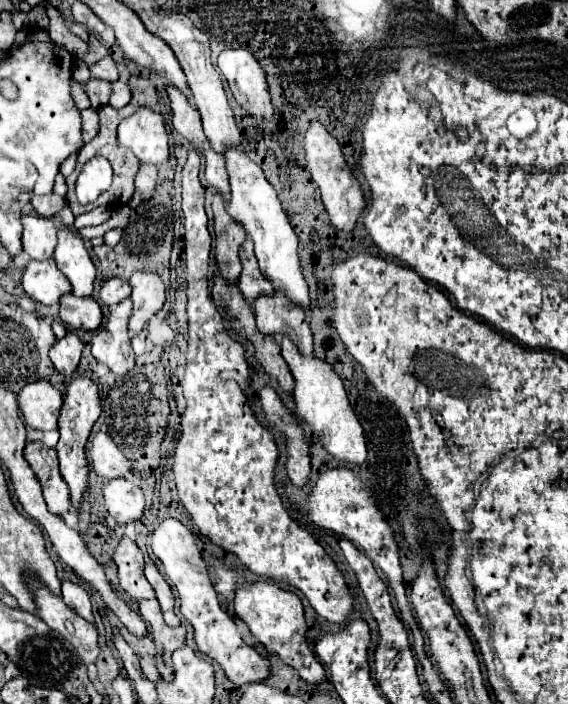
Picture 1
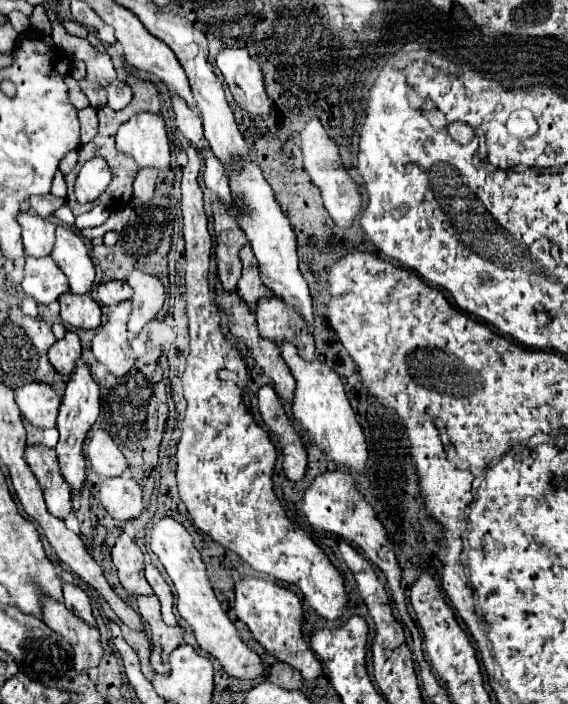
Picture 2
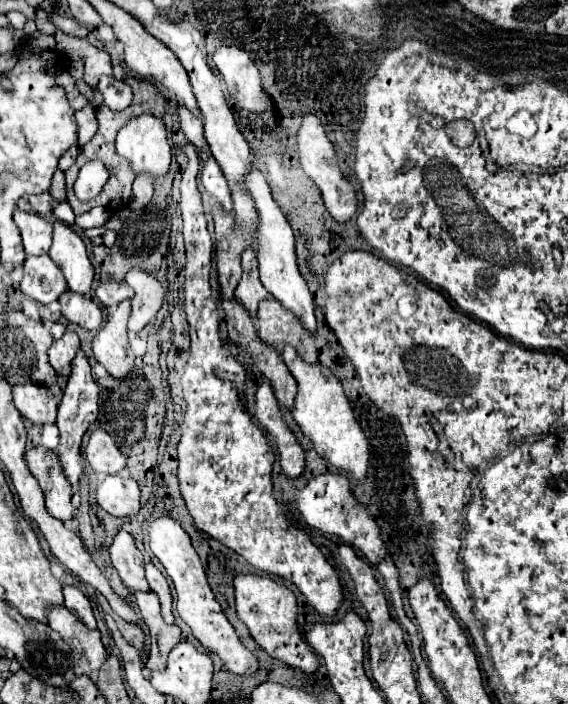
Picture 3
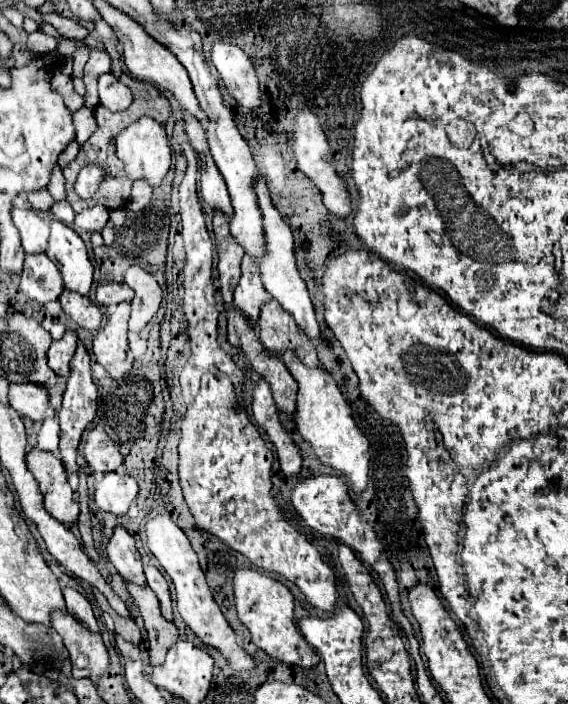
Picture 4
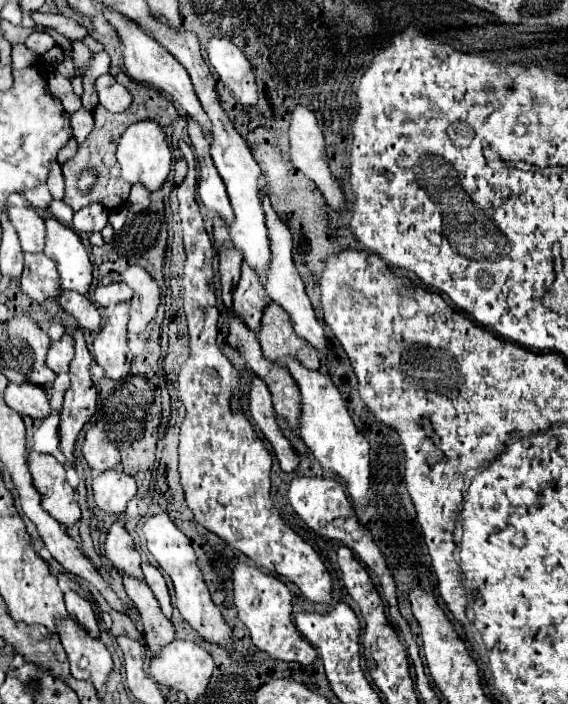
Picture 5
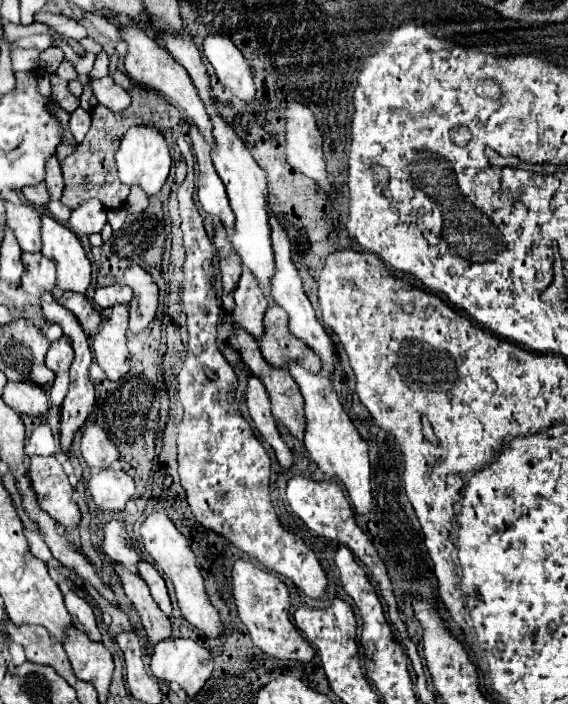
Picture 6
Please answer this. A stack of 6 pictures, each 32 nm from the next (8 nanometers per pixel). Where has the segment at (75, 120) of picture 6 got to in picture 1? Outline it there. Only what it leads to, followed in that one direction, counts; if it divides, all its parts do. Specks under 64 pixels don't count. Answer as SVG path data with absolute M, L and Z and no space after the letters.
M86 108L82 110L82 136L84 136L84 142L90 142L100 130L100 124L98 124L98 112L94 108Z

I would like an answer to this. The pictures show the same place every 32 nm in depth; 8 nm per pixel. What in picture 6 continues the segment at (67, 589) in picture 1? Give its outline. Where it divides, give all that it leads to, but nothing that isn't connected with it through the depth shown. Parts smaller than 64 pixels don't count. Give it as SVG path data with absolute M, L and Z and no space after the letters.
M68 592L64 596L64 600L66 600L66 608L68 608L68 612L70 612L72 622L76 624L76 628L80 628L92 640L98 642L100 640L100 630L96 626L96 618L94 618L92 606L86 600L82 600L78 594L74 594L74 592Z

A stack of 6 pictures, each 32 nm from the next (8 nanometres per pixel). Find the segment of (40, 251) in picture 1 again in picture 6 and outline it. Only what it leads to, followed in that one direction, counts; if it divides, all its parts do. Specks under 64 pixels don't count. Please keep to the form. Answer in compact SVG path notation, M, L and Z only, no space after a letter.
M4 202L6 222L14 230L18 244L24 252L40 252L40 214L34 206L22 204L16 206L12 202Z

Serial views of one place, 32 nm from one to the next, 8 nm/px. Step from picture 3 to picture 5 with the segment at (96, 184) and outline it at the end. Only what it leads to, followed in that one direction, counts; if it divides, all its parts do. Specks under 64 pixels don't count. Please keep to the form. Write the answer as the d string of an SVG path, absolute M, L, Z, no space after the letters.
M84 171L78 181L78 189L83 194L88 194L96 182L96 172Z

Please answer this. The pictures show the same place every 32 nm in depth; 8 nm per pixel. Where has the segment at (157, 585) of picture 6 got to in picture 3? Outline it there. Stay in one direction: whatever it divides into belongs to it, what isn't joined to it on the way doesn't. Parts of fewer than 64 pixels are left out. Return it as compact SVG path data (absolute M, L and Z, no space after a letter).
M146 564L146 580L148 580L152 592L156 592L158 598L160 598L164 622L174 624L174 616L172 616L172 596L170 596L170 586L168 586L166 578L162 576L162 572L160 572L154 564Z

